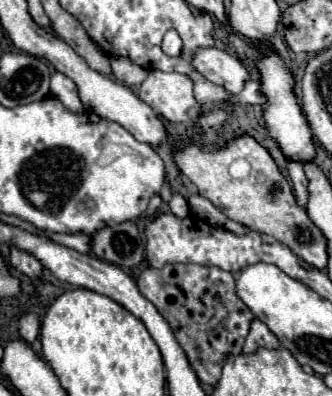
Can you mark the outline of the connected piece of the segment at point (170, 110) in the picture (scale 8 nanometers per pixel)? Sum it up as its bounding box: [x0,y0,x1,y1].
[138,70,202,122]

